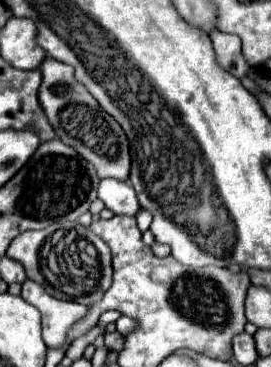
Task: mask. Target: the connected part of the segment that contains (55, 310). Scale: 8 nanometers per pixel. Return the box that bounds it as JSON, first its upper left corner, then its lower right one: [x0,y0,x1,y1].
[22,279,90,349]

